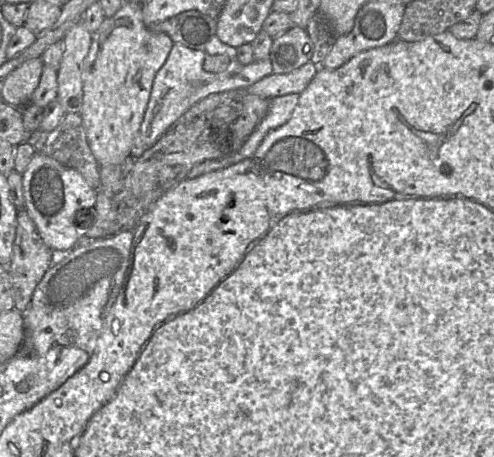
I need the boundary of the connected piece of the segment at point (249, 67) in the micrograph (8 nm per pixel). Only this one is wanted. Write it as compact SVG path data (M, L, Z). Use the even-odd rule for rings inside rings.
M216 35L212 37L203 49L191 49L180 43L172 45L166 61L155 75L140 126L145 151L151 148L177 119L200 100L218 92L244 90L272 73L272 62L269 57L244 65L238 61L235 47L223 43ZM213 55L227 55L229 57L229 64L224 71L205 71L204 61L208 56Z

